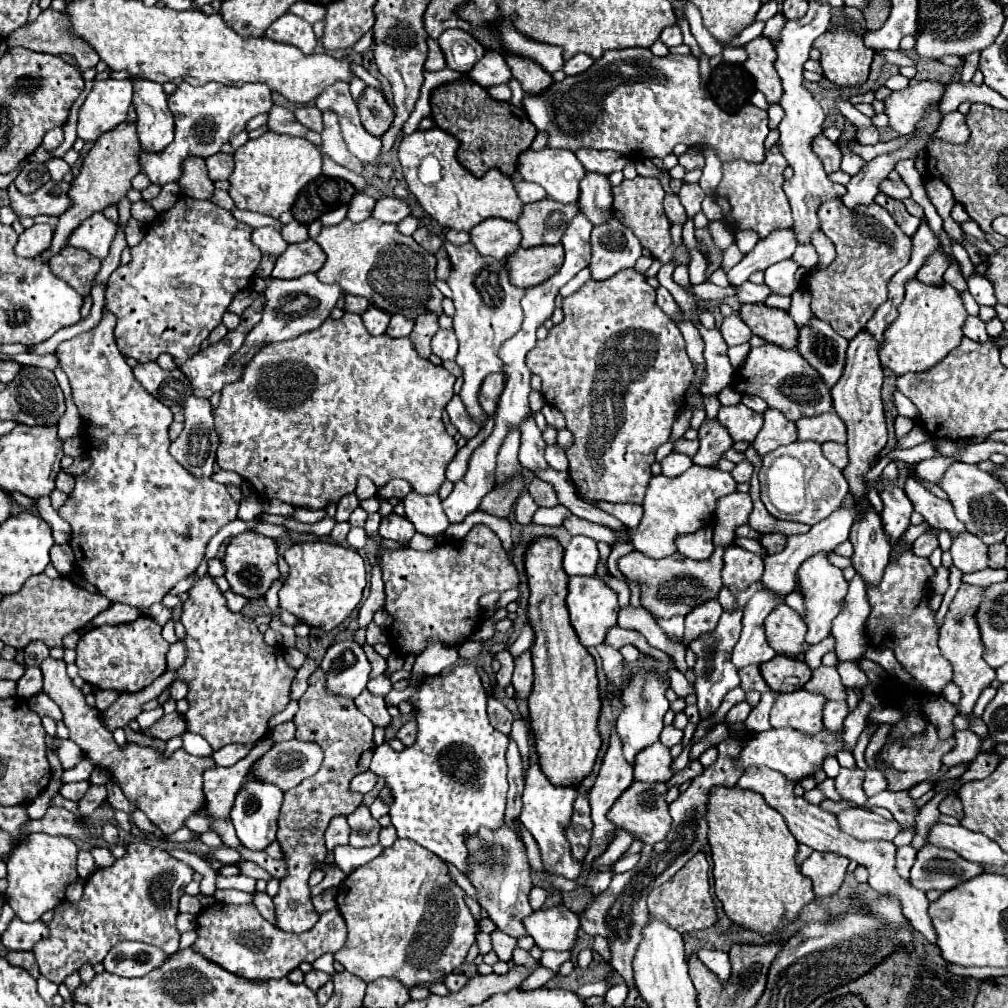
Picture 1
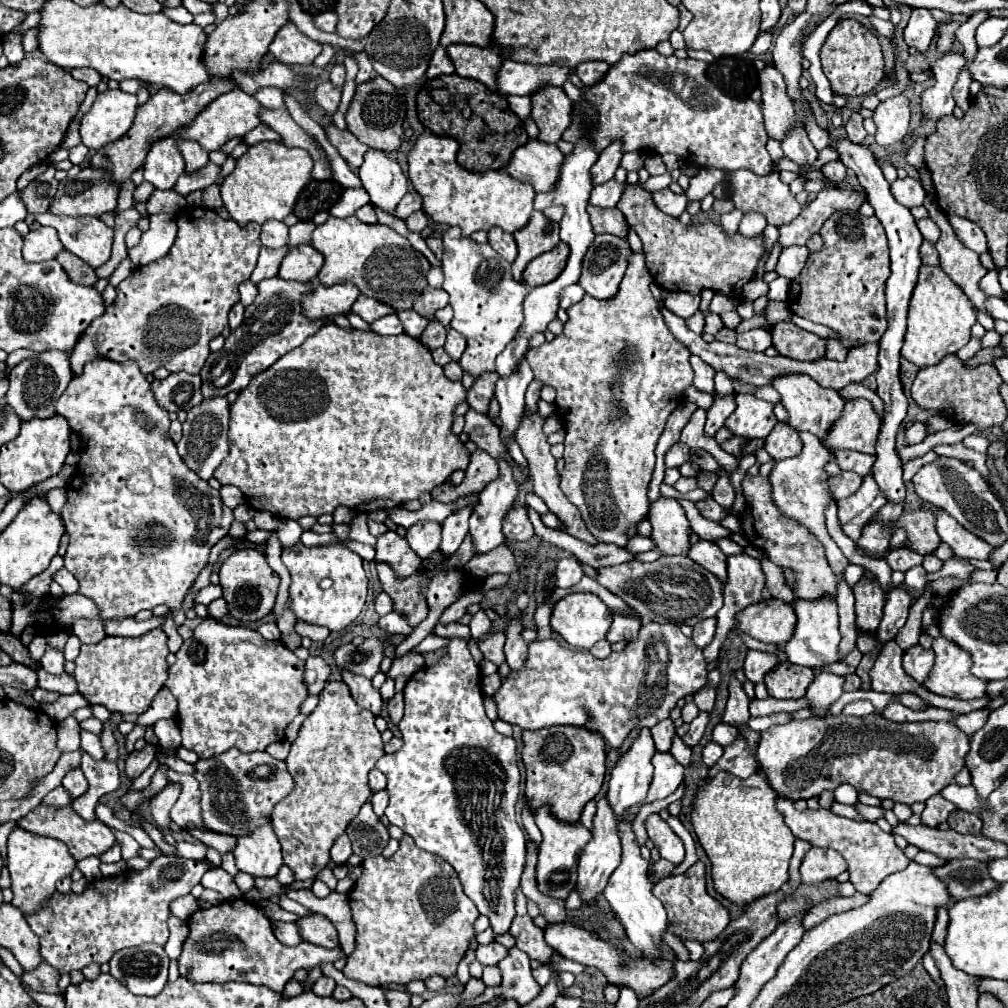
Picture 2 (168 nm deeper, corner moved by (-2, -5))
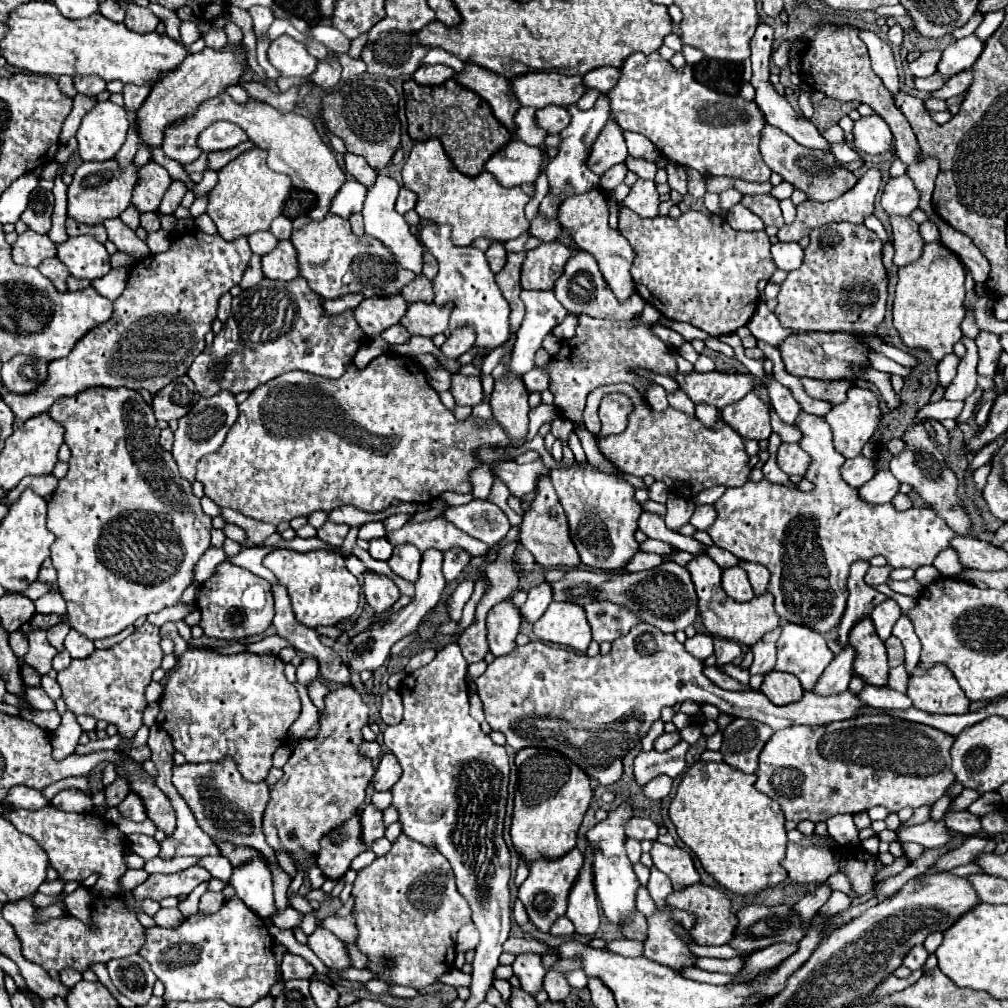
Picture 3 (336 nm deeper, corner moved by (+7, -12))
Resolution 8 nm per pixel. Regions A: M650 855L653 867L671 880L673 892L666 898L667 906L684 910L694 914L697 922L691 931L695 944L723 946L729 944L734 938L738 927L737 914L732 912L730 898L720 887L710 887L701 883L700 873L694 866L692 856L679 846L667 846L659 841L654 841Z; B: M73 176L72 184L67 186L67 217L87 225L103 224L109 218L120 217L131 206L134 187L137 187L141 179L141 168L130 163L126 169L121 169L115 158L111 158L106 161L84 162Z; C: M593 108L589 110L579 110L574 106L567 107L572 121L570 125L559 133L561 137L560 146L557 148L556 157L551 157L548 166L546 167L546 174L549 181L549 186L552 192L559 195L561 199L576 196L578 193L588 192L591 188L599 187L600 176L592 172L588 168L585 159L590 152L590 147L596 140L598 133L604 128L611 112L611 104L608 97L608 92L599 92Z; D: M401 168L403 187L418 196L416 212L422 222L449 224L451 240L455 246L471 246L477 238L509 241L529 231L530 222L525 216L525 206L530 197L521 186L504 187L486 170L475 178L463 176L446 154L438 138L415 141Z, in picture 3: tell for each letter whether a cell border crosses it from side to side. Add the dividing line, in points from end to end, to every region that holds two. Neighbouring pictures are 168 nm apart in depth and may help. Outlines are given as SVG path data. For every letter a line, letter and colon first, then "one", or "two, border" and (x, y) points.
A: two, border (701, 883), (687, 887), (673, 891)
B: one
C: one
D: one

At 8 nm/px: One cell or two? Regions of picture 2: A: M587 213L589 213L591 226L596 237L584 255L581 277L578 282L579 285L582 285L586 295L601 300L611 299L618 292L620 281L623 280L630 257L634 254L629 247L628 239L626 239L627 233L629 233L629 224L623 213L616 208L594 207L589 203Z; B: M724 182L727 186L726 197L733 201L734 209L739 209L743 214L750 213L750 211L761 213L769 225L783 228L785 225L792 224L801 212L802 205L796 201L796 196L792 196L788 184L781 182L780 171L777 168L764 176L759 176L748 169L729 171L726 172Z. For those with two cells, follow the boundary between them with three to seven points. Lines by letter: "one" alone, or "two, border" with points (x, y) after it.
A: two, border (596, 234), (611, 232), (625, 238)
B: one

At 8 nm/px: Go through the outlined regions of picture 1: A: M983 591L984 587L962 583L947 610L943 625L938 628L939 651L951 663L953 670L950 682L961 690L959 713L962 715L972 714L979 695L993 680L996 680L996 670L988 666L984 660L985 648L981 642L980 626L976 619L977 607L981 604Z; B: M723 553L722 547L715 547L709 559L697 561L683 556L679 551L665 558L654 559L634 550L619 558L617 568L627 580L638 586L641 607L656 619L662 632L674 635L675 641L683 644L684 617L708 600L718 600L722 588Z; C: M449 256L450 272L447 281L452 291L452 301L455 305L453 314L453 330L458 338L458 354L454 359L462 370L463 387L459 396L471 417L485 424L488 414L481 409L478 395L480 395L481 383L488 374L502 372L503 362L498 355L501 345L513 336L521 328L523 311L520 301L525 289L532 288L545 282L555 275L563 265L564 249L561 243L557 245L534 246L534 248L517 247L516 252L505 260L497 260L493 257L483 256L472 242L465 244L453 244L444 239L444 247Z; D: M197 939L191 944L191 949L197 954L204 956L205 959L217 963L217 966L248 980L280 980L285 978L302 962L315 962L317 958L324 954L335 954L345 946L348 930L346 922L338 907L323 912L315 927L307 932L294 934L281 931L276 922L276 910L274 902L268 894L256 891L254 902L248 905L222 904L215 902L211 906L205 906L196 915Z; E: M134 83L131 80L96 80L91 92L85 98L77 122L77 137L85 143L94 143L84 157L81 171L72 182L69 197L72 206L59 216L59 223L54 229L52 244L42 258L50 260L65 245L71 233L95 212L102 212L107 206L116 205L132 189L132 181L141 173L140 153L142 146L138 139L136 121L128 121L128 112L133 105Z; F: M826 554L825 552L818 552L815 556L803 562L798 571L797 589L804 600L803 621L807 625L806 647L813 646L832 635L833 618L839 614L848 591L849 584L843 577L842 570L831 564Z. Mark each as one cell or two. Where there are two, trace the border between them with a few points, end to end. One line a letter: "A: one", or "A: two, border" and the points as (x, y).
A: one
B: two, border (683, 617), (675, 615), (669, 618), (658, 617), (656, 619)
C: two, border (505, 260), (509, 280), (524, 289)
D: two, border (253, 904), (264, 919), (276, 926)
E: two, border (127, 120), (125, 119), (93, 142)
F: one

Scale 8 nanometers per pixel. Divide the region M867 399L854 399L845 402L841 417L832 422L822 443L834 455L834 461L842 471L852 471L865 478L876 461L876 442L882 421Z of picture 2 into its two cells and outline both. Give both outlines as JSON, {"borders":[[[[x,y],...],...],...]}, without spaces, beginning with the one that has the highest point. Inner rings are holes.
{"borders":[[[[867,399],[845,402],[841,417],[832,422],[822,443],[831,452],[836,449],[876,455],[876,442],[882,421]]],[[[839,450],[833,451],[834,461],[842,471],[852,471],[865,478],[875,464],[876,455],[868,455],[860,451]]]]}

